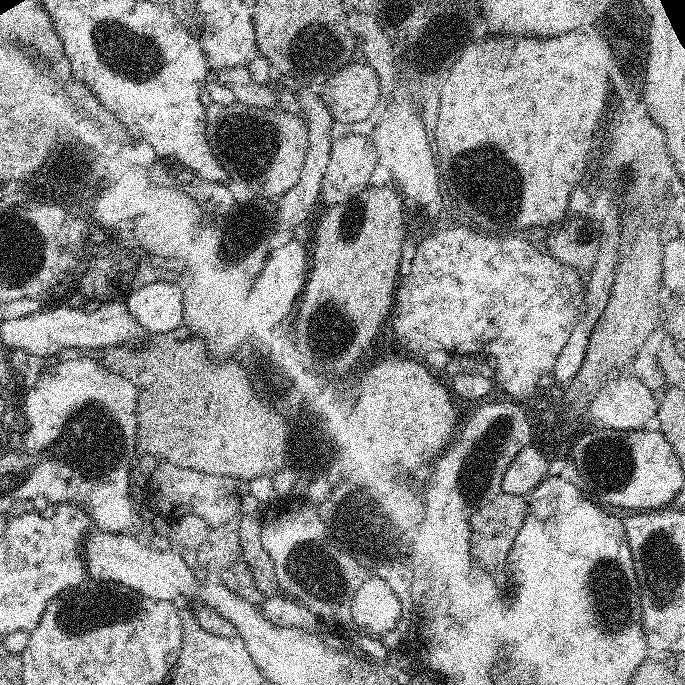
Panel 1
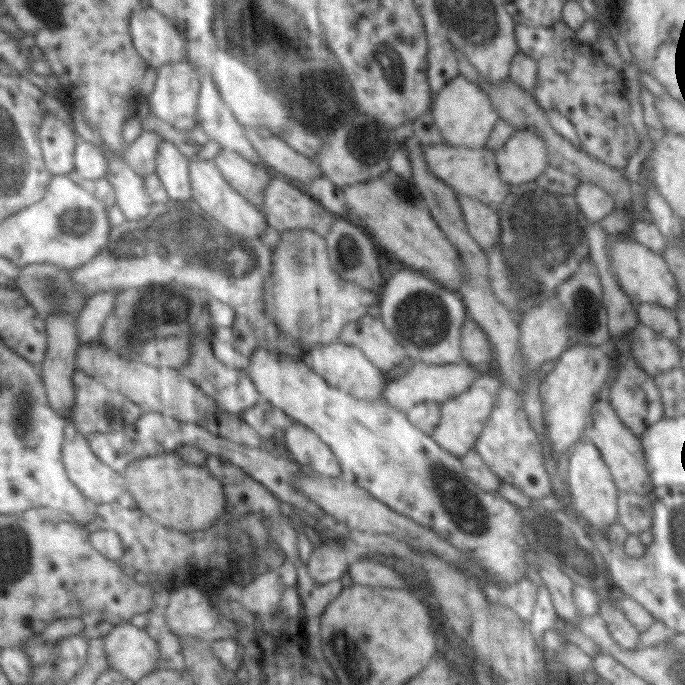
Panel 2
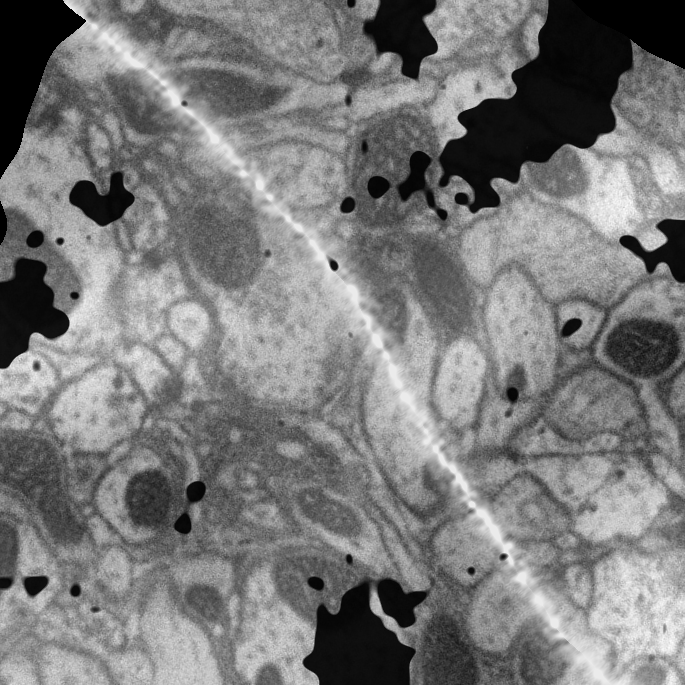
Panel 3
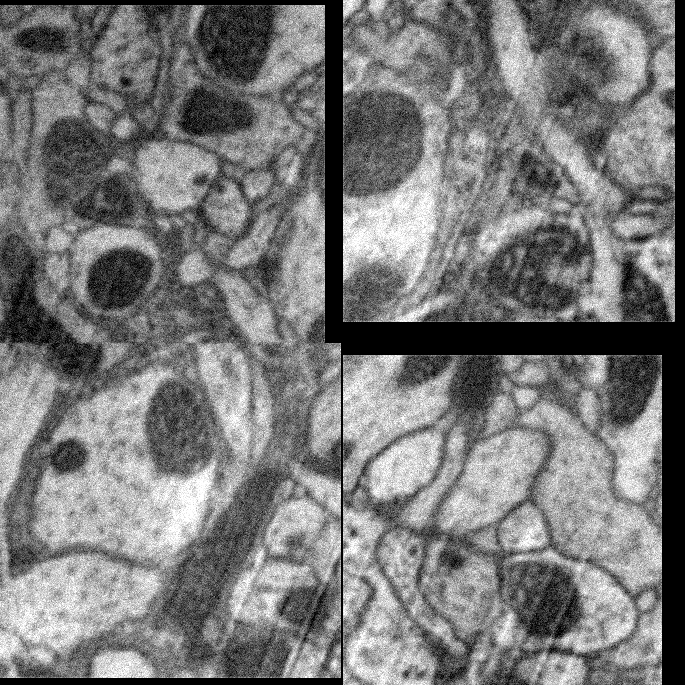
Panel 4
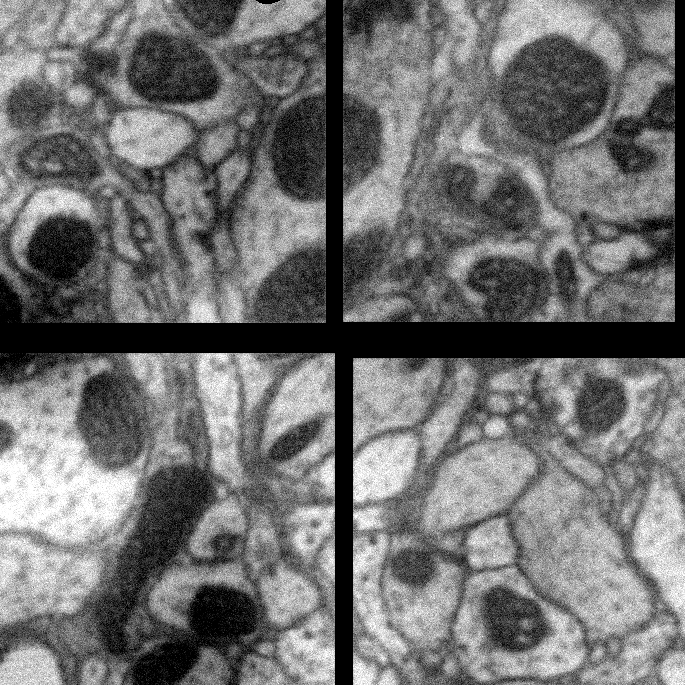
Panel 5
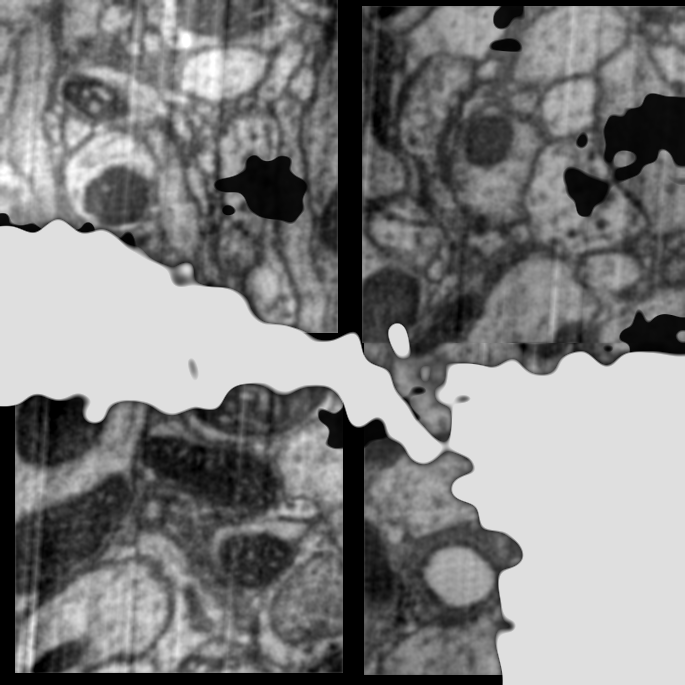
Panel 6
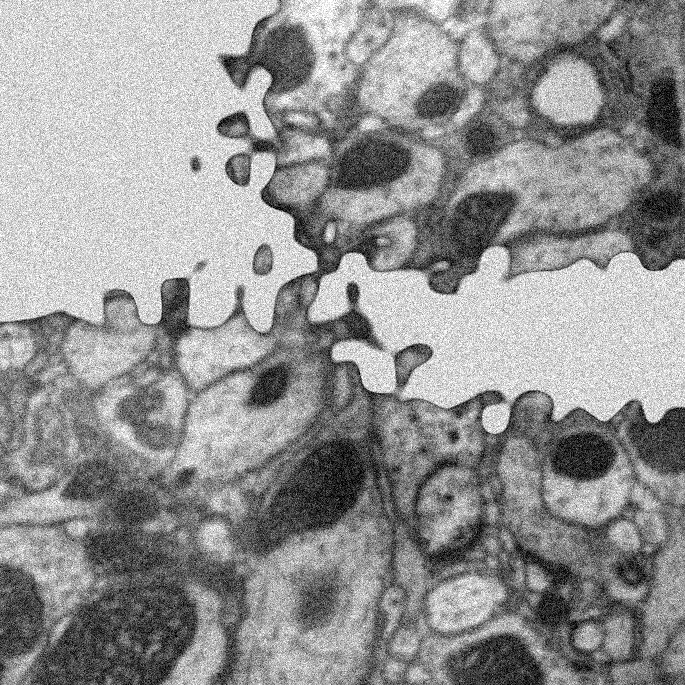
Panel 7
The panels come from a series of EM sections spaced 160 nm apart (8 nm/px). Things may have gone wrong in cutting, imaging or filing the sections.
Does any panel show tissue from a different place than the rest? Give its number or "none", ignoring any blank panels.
2

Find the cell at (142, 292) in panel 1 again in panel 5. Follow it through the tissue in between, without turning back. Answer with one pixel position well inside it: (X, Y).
(491, 545)

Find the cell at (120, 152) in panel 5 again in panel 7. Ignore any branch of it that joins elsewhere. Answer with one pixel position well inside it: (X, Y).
(452, 605)

